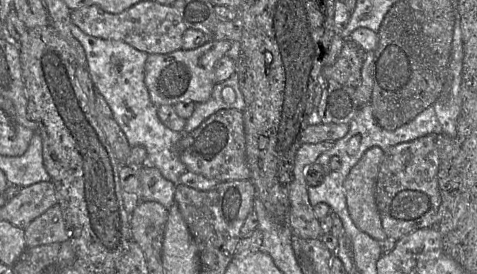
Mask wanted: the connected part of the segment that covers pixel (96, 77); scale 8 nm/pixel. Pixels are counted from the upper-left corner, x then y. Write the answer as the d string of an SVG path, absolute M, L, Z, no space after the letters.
M72 22L70 29L85 51L87 70L97 92L108 103L112 117L130 146L143 147L147 154L147 165L154 166L164 178L177 185L182 174L187 171L177 152L177 145L183 133L164 126L157 115L157 107L152 103L144 81L148 54L123 41L88 35Z

